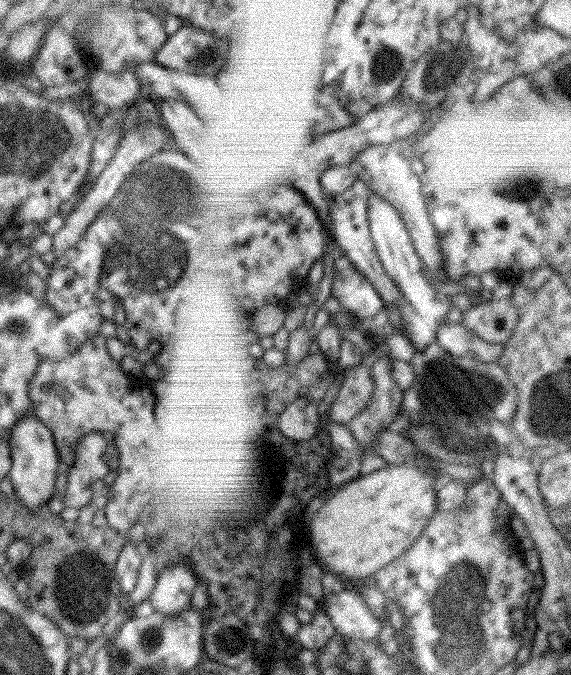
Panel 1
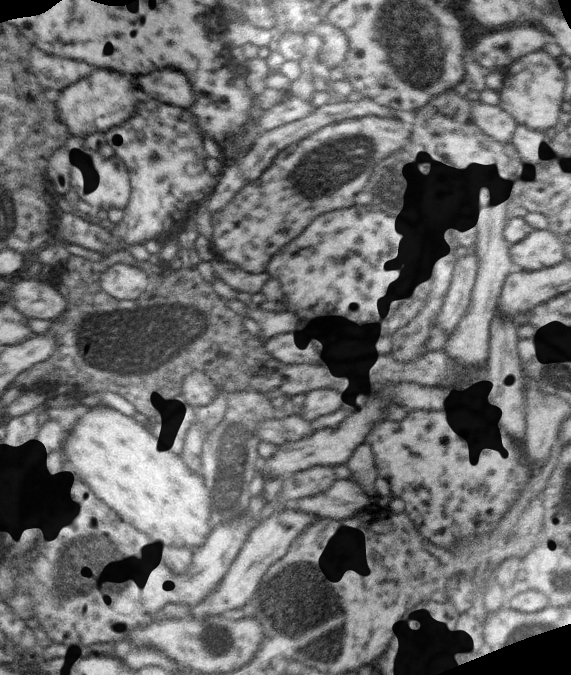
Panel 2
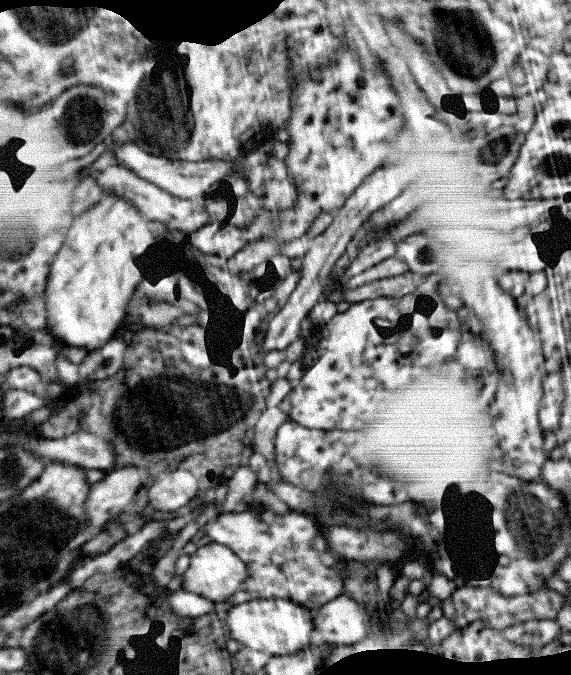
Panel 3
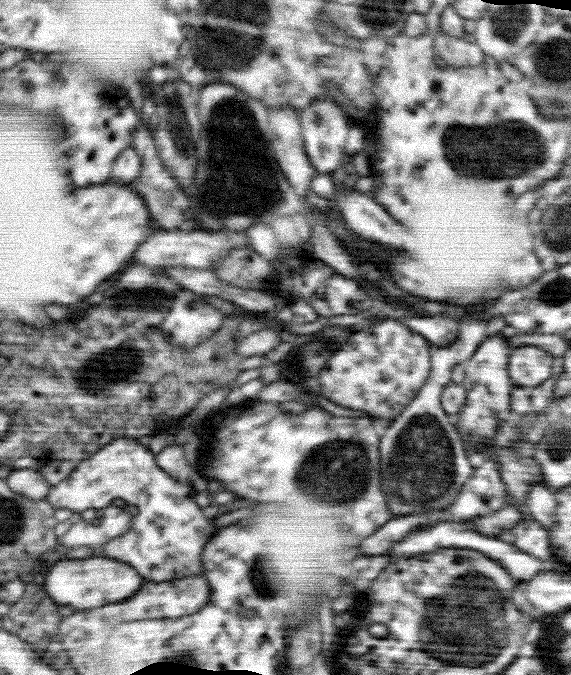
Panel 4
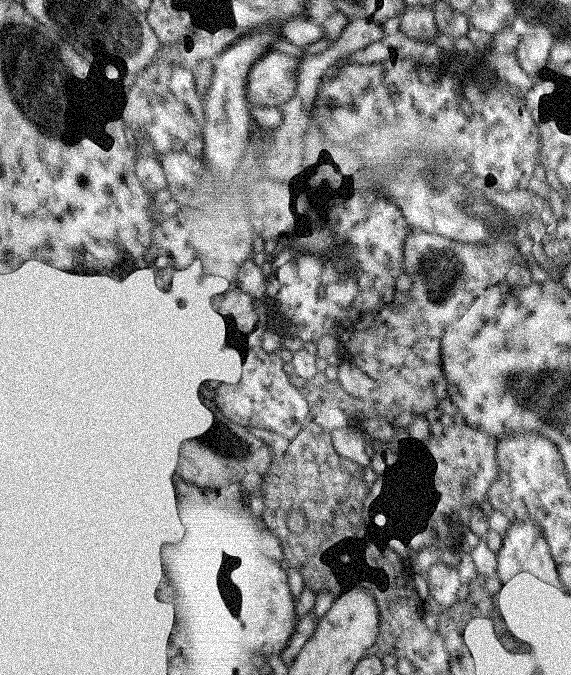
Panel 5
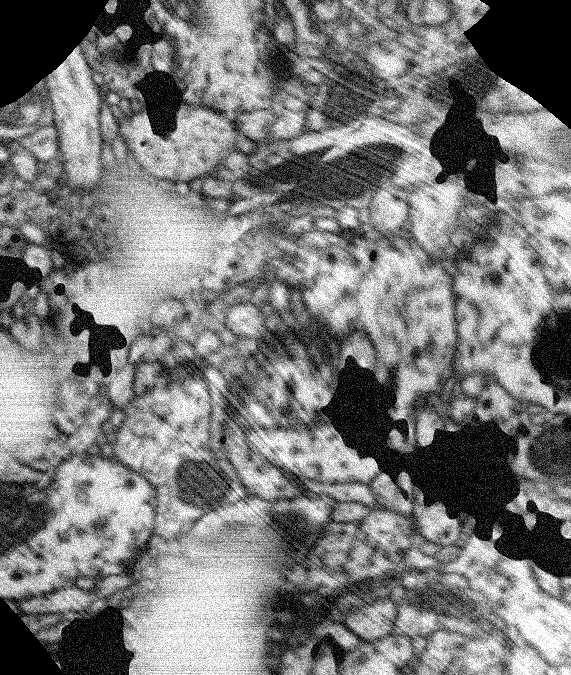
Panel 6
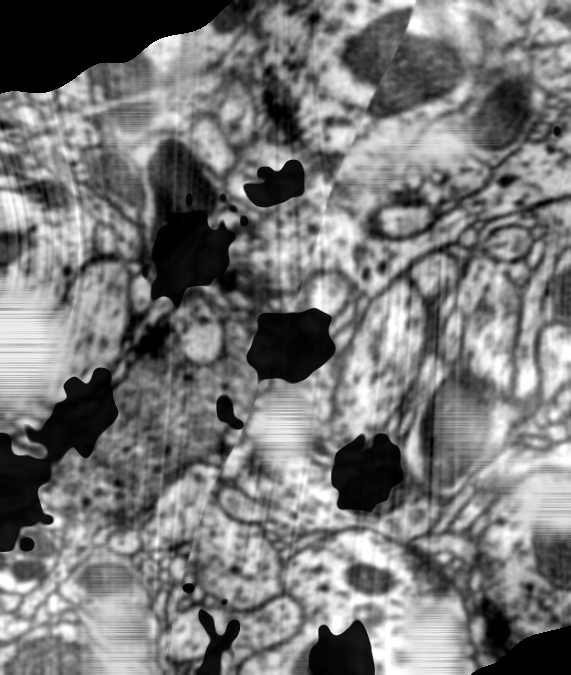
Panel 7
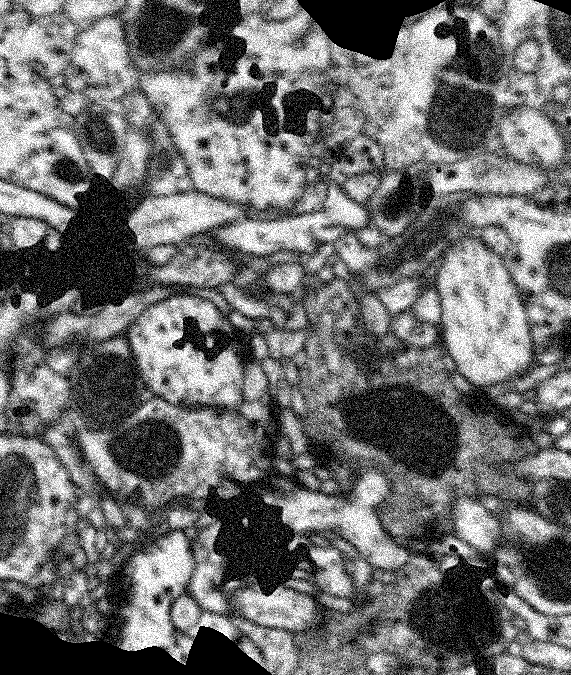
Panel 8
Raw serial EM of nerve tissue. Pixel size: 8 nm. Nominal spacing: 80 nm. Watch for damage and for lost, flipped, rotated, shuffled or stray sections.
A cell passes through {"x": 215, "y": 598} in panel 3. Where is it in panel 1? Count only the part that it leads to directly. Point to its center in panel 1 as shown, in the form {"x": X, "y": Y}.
{"x": 88, "y": 468}

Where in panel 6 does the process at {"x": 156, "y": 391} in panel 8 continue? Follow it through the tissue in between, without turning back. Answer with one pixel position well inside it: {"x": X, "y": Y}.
{"x": 340, "y": 454}

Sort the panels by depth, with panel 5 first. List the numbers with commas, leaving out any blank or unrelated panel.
5, 6, 7, 4, 1, 8, 2, 3

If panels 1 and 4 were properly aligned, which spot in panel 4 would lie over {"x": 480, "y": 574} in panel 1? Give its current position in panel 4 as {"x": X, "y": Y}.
{"x": 69, "y": 118}

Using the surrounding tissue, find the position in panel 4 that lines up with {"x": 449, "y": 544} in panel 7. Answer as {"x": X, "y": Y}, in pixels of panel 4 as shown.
{"x": 348, "y": 570}

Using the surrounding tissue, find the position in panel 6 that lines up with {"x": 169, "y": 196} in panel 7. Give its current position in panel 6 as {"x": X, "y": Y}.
{"x": 334, "y": 169}

